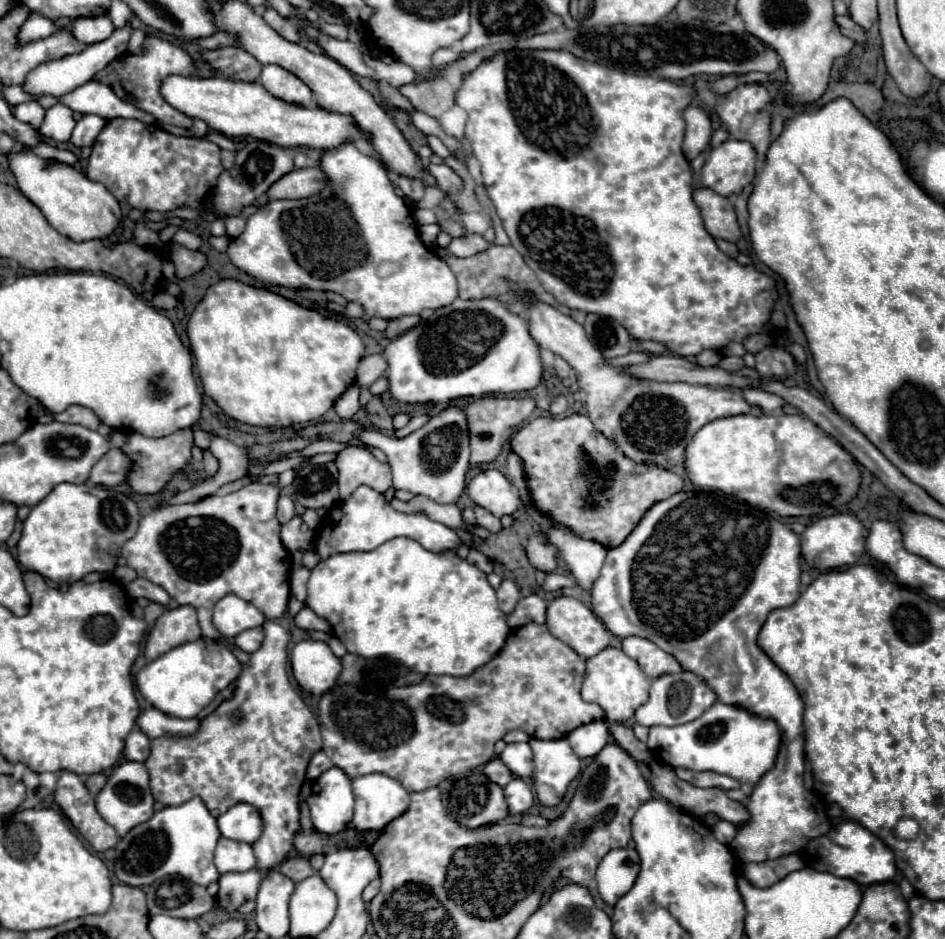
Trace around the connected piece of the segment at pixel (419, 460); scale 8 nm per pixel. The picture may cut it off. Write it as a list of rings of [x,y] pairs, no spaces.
[[[456,406],[444,408],[440,414],[432,416],[428,424],[424,424],[420,430],[400,440],[388,438],[382,432],[374,432],[374,430],[358,432],[358,436],[362,444],[376,446],[388,456],[388,464],[394,476],[392,486],[396,490],[422,494],[440,504],[450,504],[460,498],[466,484],[464,474],[468,470],[468,456],[470,456],[470,440],[468,440],[470,432],[468,432],[468,420],[462,408],[456,408]]]

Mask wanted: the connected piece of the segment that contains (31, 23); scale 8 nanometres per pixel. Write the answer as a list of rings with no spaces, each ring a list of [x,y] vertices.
[[[32,12],[30,18],[24,22],[24,26],[20,28],[20,34],[18,34],[18,40],[20,42],[30,42],[30,40],[40,40],[40,38],[46,38],[50,34],[56,32],[56,26],[52,20]]]

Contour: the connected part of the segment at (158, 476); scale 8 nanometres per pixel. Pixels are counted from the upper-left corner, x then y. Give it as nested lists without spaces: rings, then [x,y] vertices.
[[[178,430],[164,438],[146,438],[138,432],[132,432],[130,440],[122,448],[134,464],[134,468],[128,472],[128,486],[138,494],[156,494],[172,478],[172,474],[180,472],[192,458],[192,444],[192,430]]]

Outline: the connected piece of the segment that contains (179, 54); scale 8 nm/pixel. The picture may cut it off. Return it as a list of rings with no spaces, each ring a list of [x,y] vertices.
[[[146,36],[144,44],[142,44],[142,50],[138,54],[124,54],[120,58],[112,60],[104,70],[100,70],[100,72],[94,74],[94,80],[110,86],[118,98],[122,98],[122,100],[134,104],[136,108],[152,114],[158,122],[172,124],[172,126],[182,126],[182,128],[190,128],[194,120],[190,116],[182,114],[180,110],[172,108],[162,98],[160,86],[162,86],[162,80],[166,76],[172,76],[172,74],[194,76],[194,72],[196,72],[194,60],[192,60],[192,56],[182,46],[178,46],[174,42],[168,42],[164,38],[158,38],[158,36]]]

